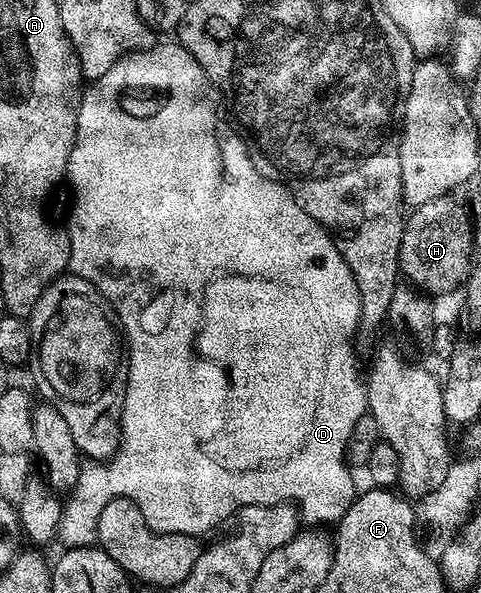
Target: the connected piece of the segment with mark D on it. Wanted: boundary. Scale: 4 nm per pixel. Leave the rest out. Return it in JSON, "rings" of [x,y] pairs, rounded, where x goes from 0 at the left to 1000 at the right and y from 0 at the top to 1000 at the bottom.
{"rings":[[[372,71],[333,74],[328,73],[324,78],[297,88],[268,89],[247,105],[239,105],[239,111],[231,111],[231,118],[222,118],[222,125],[214,125],[214,132],[191,137],[175,150],[168,177],[164,179],[164,192],[160,194],[160,231],[152,241],[152,258],[143,268],[143,295],[139,298],[141,309],[146,312],[152,309],[152,352],[146,354],[143,364],[139,358],[139,383],[143,388],[143,406],[148,408],[148,435],[143,437],[141,457],[154,465],[173,469],[183,479],[198,481],[214,496],[214,503],[222,503],[222,509],[241,523],[243,535],[252,540],[252,550],[260,556],[268,597],[268,636],[260,653],[260,685],[252,712],[249,757],[229,779],[185,779],[170,788],[168,803],[160,809],[160,823],[152,830],[156,836],[148,847],[141,848],[137,845],[131,853],[131,875],[123,895],[125,912],[133,912],[135,919],[143,924],[187,922],[202,909],[206,860],[214,860],[214,853],[222,853],[222,847],[241,836],[272,840],[272,847],[281,847],[281,853],[289,853],[297,860],[297,877],[306,880],[306,887],[314,887],[314,894],[345,897],[347,901],[389,901],[391,904],[412,907],[424,906],[424,897],[439,895],[449,884],[464,882],[474,870],[478,875],[495,857],[511,857],[524,850],[557,853],[559,850],[597,850],[607,847],[611,852],[622,853],[624,875],[632,882],[634,877],[642,882],[636,885],[699,885],[701,879],[713,874],[717,862],[734,852],[734,845],[746,830],[746,823],[734,818],[732,799],[736,801],[736,798],[721,781],[721,764],[730,728],[738,725],[738,712],[746,712],[746,705],[761,700],[763,695],[763,654],[755,646],[753,622],[751,627],[742,622],[742,594],[734,589],[734,565],[740,563],[742,553],[746,555],[751,546],[751,497],[746,496],[746,482],[738,476],[721,442],[711,435],[709,423],[701,420],[701,406],[688,396],[684,386],[663,374],[655,374],[655,368],[647,361],[630,356],[622,347],[622,341],[613,341],[609,329],[580,307],[538,293],[538,287],[530,287],[530,273],[522,273],[518,251],[505,241],[503,231],[489,226],[482,214],[476,214],[478,218],[468,216],[466,206],[451,202],[451,175],[455,177],[455,169],[447,160],[447,150],[437,142],[430,125],[405,105],[399,91]]]}

